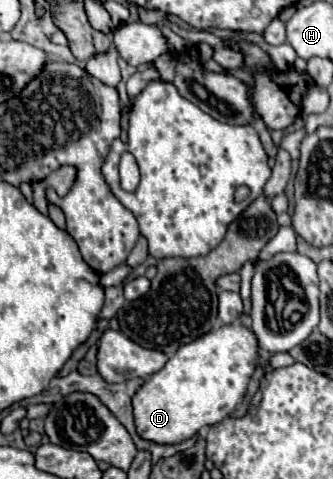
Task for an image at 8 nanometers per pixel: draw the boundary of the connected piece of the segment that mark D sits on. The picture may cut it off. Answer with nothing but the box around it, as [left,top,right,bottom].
[132,324,256,444]

